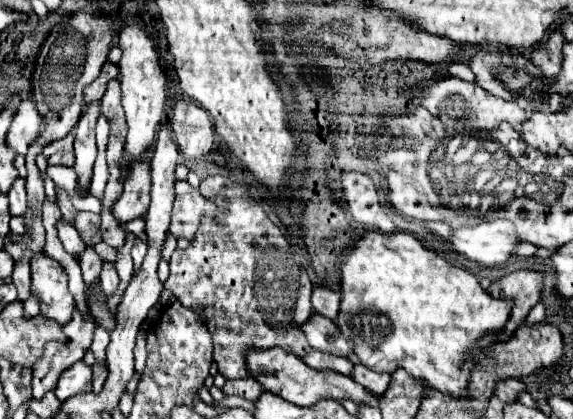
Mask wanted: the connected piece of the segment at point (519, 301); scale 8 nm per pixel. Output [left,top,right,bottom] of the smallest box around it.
[488,270,544,340]

